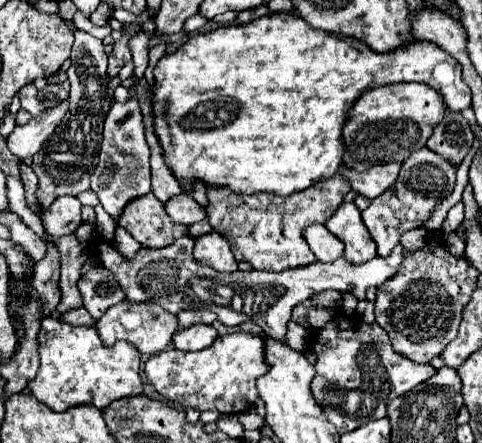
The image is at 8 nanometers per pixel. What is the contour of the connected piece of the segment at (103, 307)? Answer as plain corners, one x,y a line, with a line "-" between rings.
103,267
87,271
79,281
79,291
83,295
83,307
91,313
93,319
99,319
109,307
125,299
125,293
121,293
113,273

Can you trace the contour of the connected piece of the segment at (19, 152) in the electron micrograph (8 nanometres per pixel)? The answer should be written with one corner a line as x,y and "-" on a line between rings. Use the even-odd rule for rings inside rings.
69,99
61,101
57,107
43,111
39,117
33,117
27,125
17,125
15,131
7,137
7,145
11,153
19,159
33,157
47,137
55,131
55,127
63,121
69,111

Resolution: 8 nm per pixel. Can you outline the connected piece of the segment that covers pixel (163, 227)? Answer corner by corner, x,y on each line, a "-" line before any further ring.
153,193
129,201
119,217
119,225
143,247
165,247
187,235
187,227
173,223
165,213
163,203

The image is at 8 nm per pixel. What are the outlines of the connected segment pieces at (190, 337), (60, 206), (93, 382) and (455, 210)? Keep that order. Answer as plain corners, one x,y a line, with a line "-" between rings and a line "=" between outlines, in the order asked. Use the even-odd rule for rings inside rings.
193,325
189,329
183,329
173,335
175,349
181,351
201,351
205,347
211,347
217,339
217,329
213,325
=
63,195
57,197
51,207
45,211
43,225
49,235
53,237
63,237
63,235
73,235
77,227
81,225
81,203
77,197
=
45,317
41,321
37,341
41,367
37,377
31,379
27,387
39,403
53,411
65,411
83,403
105,409
115,399
143,393
143,383
139,377
141,353
127,341
107,347
101,343
95,327
75,327
53,317
=
462,201
454,205
447,213
447,217
442,223
441,230
446,233
456,231
464,219
464,204

